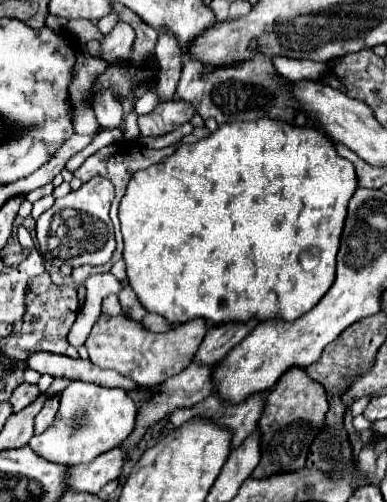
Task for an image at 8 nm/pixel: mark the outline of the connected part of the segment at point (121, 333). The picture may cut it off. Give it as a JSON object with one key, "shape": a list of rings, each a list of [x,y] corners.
{"shape":[[[101,312],[85,346],[89,352],[89,360],[95,366],[111,368],[119,372],[121,376],[127,376],[133,382],[137,382],[137,386],[153,388],[165,382],[165,378],[179,374],[191,364],[203,336],[205,336],[205,320],[201,318],[195,318],[183,326],[171,328],[165,334],[153,334],[153,332],[143,330],[139,322],[131,320],[125,314],[107,316]]]}

